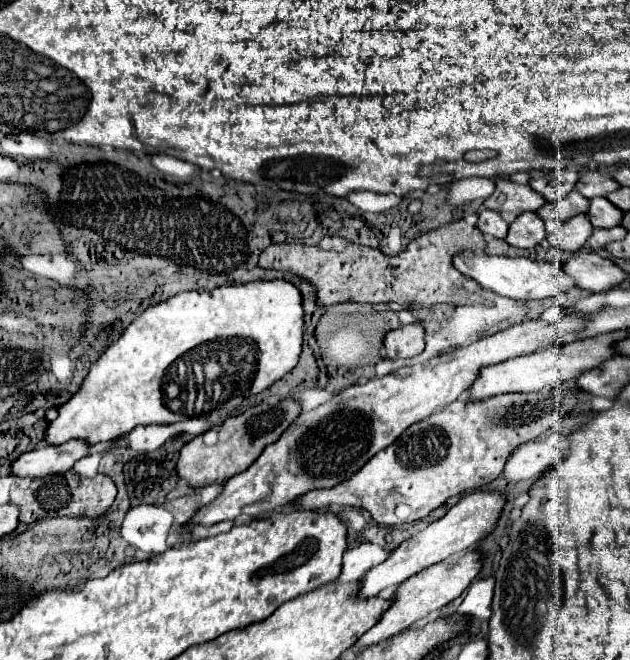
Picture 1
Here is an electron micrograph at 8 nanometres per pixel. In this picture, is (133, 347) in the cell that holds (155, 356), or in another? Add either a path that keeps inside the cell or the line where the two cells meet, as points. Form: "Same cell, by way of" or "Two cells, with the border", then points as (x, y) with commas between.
Same cell, by way of (143, 347)

